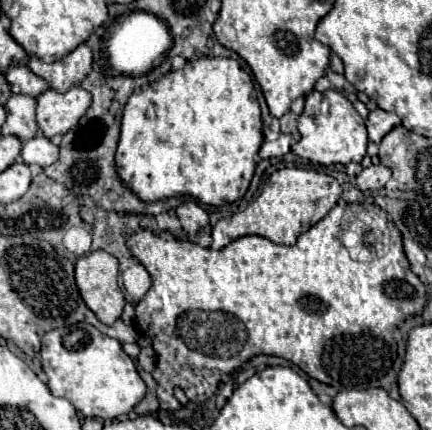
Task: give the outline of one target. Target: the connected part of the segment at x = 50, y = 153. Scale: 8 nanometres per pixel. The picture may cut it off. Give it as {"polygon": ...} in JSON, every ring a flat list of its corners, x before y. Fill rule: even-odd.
{"polygon":[[36,135,34,139,26,141,22,147,22,159,24,163,32,165,40,165,40,167,48,167,58,159,58,145,54,145,48,137,44,135]]}

